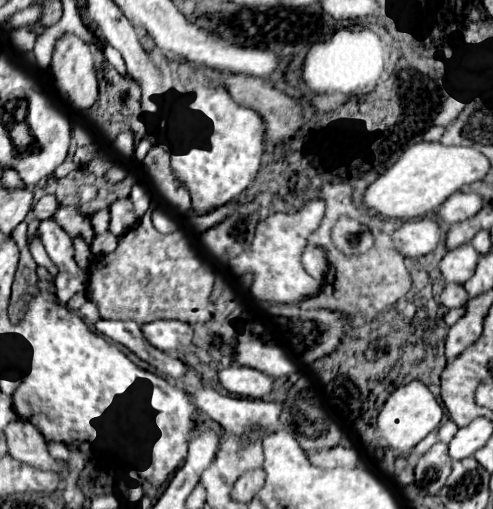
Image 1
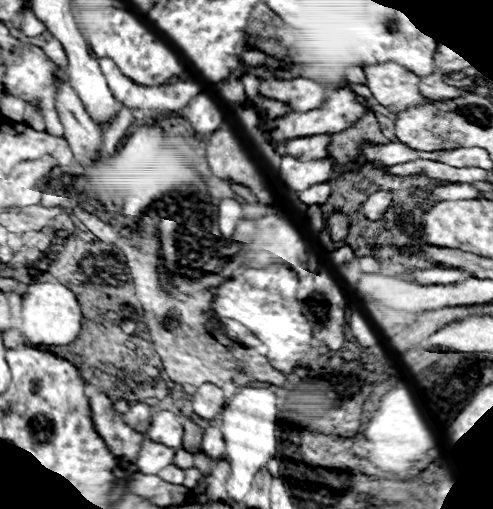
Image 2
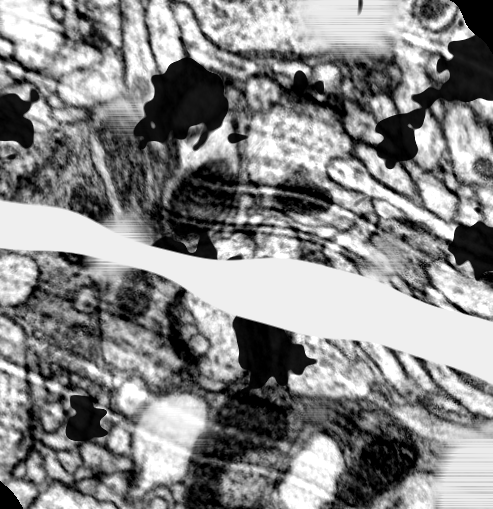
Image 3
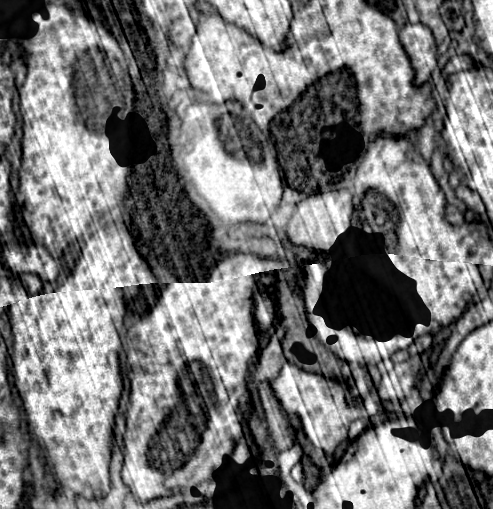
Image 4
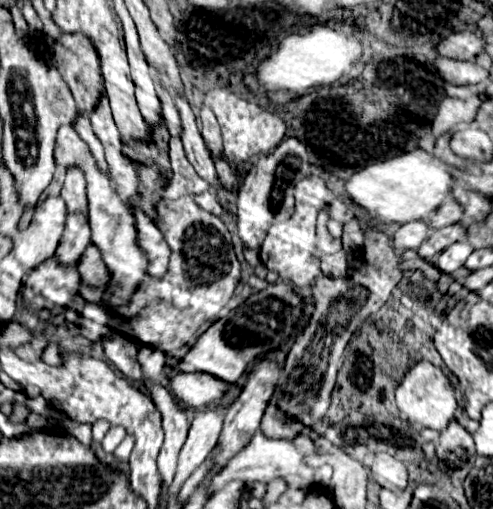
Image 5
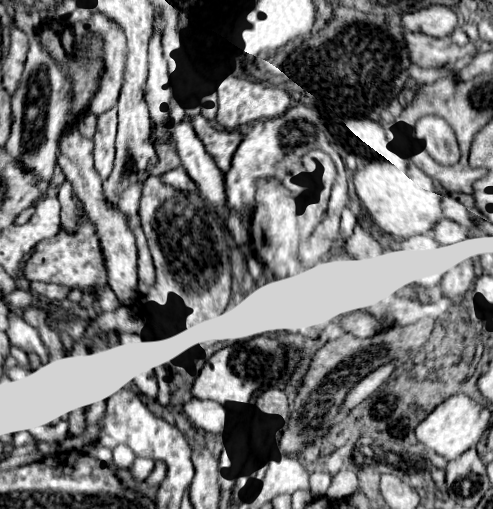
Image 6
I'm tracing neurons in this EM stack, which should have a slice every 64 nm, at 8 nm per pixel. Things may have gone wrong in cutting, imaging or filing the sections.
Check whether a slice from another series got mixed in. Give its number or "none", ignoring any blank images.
4

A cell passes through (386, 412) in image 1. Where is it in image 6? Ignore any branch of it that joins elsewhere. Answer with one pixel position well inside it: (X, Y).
(456, 425)

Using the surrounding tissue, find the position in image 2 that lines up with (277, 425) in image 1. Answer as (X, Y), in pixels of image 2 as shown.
(74, 161)

